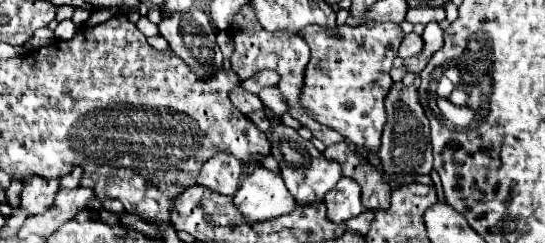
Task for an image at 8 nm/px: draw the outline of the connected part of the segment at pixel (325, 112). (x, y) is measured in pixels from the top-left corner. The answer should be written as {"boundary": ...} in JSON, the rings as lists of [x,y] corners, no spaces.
{"boundary":[[[373,21],[373,25],[341,25],[337,27],[337,33],[309,29],[303,39],[311,49],[311,61],[305,71],[305,93],[301,105],[305,105],[315,121],[335,129],[357,145],[361,157],[367,157],[367,151],[379,151],[379,139],[385,125],[383,99],[393,83],[389,71],[403,41],[401,27]]]}

